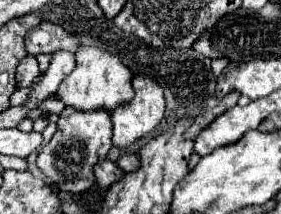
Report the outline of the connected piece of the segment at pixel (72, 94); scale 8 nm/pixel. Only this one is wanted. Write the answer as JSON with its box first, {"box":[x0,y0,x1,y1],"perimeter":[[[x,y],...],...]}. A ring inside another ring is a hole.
{"box":[55,46,133,112],"perimeter":[[[81,46],[75,58],[77,58],[75,70],[69,74],[69,78],[65,78],[65,82],[59,86],[55,94],[67,108],[75,108],[81,112],[93,112],[93,110],[113,112],[115,108],[125,106],[129,100],[133,100],[133,88],[131,88],[133,74],[127,66],[121,64],[119,58],[115,58],[105,50],[89,46]]]}

